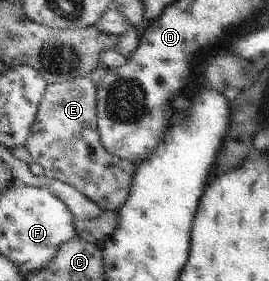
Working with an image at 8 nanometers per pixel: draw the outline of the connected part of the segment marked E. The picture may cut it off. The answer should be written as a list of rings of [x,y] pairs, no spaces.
[[[90,76],[48,84],[45,95],[31,126],[31,133],[24,143],[35,163],[44,169],[49,179],[60,179],[72,185],[94,201],[102,211],[117,211],[129,195],[133,169],[129,161],[121,161],[109,153],[100,142],[96,114],[97,86]]]

